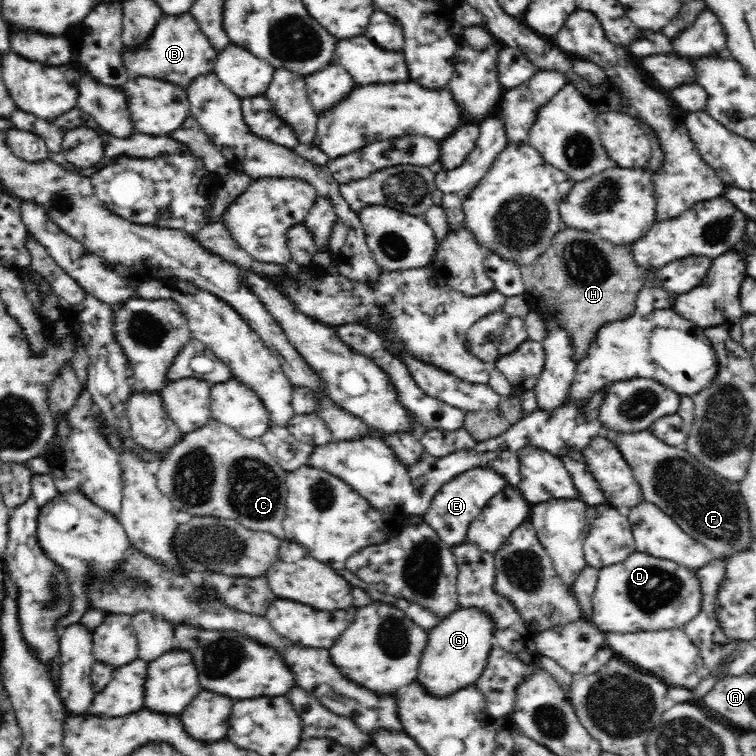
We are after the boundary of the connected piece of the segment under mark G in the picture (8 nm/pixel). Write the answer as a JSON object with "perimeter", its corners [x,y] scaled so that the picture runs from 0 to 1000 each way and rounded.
{"perimeter":[[[630,804],[606,806],[567,833],[550,902],[566,919],[579,923],[628,907],[643,885],[652,843],[653,821],[646,816],[646,811]]]}

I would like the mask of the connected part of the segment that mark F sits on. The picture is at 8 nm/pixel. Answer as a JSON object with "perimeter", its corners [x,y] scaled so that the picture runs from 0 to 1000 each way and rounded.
{"perimeter":[[[860,569],[831,574],[800,570],[800,574],[810,578],[823,604],[836,618],[851,663],[866,667],[885,680],[905,704],[931,718],[950,738],[989,725],[995,708],[978,639],[950,630],[902,590],[888,591]]]}

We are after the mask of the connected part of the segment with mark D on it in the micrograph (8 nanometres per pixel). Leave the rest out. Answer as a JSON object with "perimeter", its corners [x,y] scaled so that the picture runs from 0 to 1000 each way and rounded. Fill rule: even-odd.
{"perimeter":[[[837,730],[817,746],[792,753],[783,788],[780,820],[796,836],[862,836],[899,831],[926,810],[929,784],[917,754],[889,743]]]}

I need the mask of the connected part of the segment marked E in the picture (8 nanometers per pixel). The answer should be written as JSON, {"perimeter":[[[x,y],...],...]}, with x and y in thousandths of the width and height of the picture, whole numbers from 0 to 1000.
{"perimeter":[[[647,616],[622,619],[587,640],[573,656],[569,672],[561,680],[562,690],[579,705],[585,717],[589,717],[594,724],[614,718],[618,714],[622,692],[636,680],[638,673],[652,656],[667,649],[672,643],[676,642],[671,632]]]}

